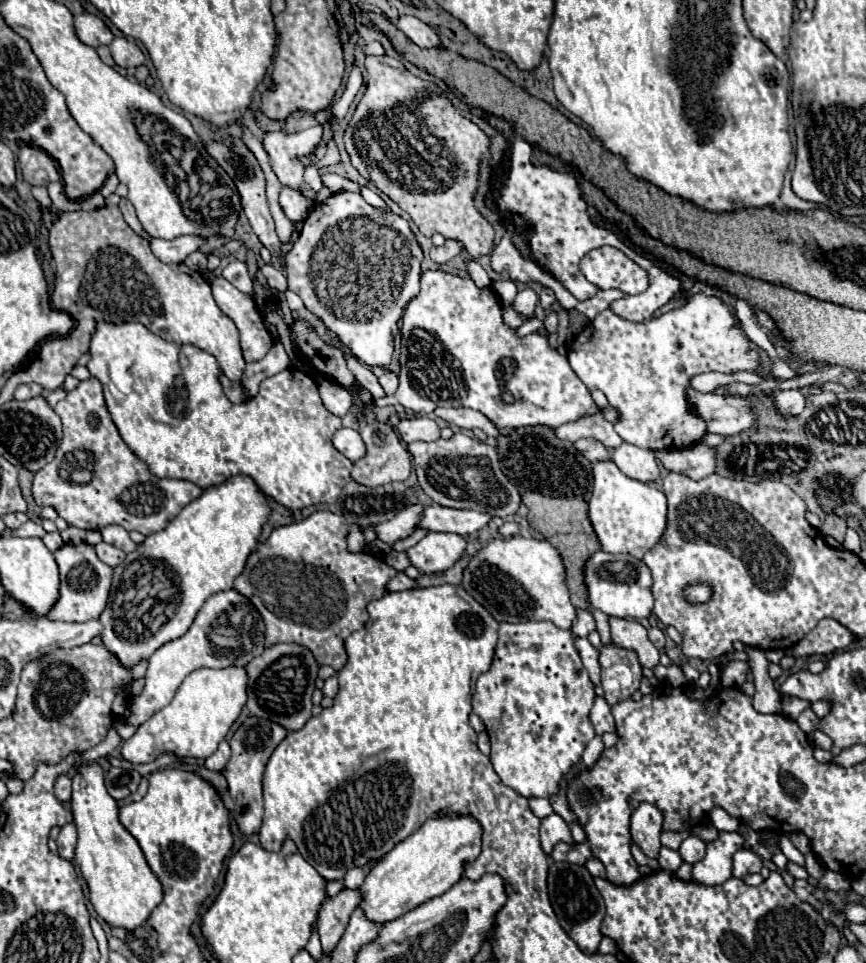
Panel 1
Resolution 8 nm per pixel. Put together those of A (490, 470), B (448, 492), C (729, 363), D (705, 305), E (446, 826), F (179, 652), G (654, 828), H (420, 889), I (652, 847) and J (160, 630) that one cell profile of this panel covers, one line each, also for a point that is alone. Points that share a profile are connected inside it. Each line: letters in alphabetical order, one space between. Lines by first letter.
A B
C D
E H
F
G I
J

